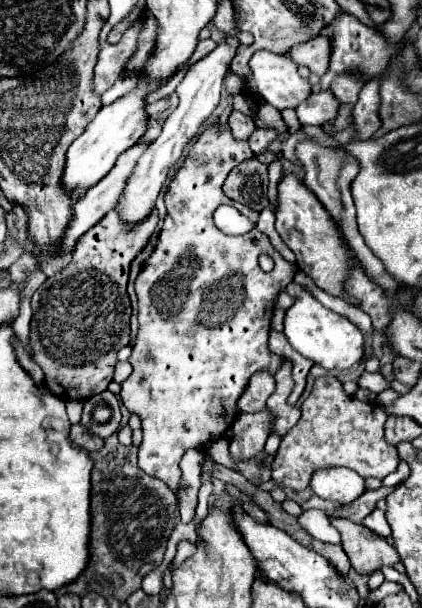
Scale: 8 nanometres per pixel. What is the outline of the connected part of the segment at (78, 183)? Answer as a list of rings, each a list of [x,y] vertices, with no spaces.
[[[137,86],[129,94],[121,96],[109,106],[103,106],[97,116],[87,124],[85,132],[69,146],[67,150],[67,164],[63,170],[61,186],[65,192],[87,192],[93,188],[101,178],[109,174],[109,170],[115,166],[121,152],[135,146],[137,140],[147,130],[147,114],[145,114],[145,96],[149,92],[143,86]]]

